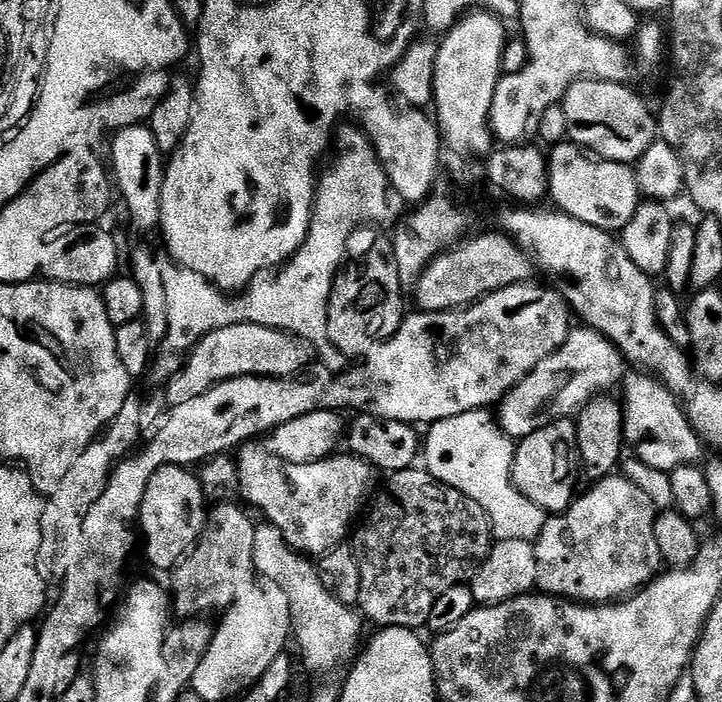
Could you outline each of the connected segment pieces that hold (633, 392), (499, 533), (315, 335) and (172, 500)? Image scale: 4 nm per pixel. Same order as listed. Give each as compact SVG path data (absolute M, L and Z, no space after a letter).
M636 374L640 376L629 375L623 381L624 400L622 407L624 410L624 438L629 449L636 451L636 456L648 468L653 468L656 472L665 472L671 474L676 468L687 468L696 466L700 461L700 448L702 441L696 435L692 424L688 420L688 415L683 407L678 403L675 396L660 383L659 379L653 378L648 374Z
M479 408L434 422L423 439L422 464L440 484L450 486L486 510L497 541L536 542L543 537L546 513L515 485L512 477L517 441L502 430L489 409Z
M311 225L308 241L301 246L290 263L279 271L280 277L276 281L257 278L247 291L232 299L194 270L179 266L165 267L164 281L169 306L168 336L172 340L184 340L188 335L200 338L219 328L248 321L291 333L303 341L327 341L328 307L332 301L332 291L336 289L336 277L340 275L348 259L348 252L342 252L340 257L338 250L342 250L342 246L338 240L334 240L334 246L326 246L328 254L322 254L318 252L318 248L324 248L320 244L328 240L316 236L320 236L320 228Z
M173 464L162 466L150 478L144 495L144 505L140 508L139 527L144 527L142 540L148 543L148 560L160 570L175 571L188 553L200 543L200 537L210 515L210 504L204 501L206 491L199 475L187 468Z

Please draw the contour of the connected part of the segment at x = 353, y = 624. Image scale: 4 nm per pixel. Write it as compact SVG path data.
M269 522L257 525L254 536L254 562L257 573L270 584L278 586L290 602L294 640L300 646L305 666L314 674L330 674L357 646L364 627L363 617L339 600L324 584L323 578L307 557L297 553L287 544L282 532Z

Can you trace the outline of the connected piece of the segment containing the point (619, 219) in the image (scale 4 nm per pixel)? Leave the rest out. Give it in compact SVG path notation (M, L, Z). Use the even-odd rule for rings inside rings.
M561 142L551 149L548 191L559 211L613 234L623 233L642 203L635 167L599 159L571 142Z

